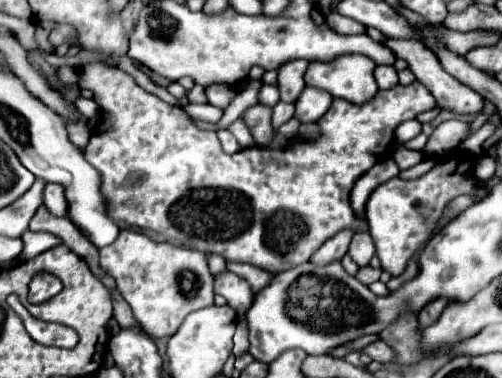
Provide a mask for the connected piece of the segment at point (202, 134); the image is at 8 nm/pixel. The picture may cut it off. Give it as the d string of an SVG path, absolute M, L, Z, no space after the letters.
M92 63L92 65L82 67L82 71L84 71L84 75L82 75L80 83L86 83L84 87L94 91L94 101L102 109L102 119L92 129L90 145L84 149L84 155L86 155L86 161L90 161L102 173L102 195L106 199L106 205L110 209L110 217L114 219L114 223L118 223L120 229L142 231L142 233L146 233L154 241L168 241L168 243L174 241L174 243L178 243L182 247L190 247L190 249L206 253L206 255L216 253L216 255L222 255L226 261L250 263L250 265L256 265L256 267L266 269L270 273L280 273L280 271L286 271L286 269L292 269L292 267L298 267L298 265L306 263L320 249L320 245L326 239L330 239L332 235L336 235L342 229L368 231L366 221L358 219L358 215L350 207L350 191L354 187L354 181L358 177L362 177L372 165L376 165L376 161L382 161L388 155L388 149L394 143L394 129L402 121L416 119L418 113L430 111L430 109L436 107L436 101L430 95L430 91L422 83L418 83L418 81L414 81L412 85L406 85L406 87L404 85L396 85L394 89L378 91L378 95L372 101L364 103L364 105L352 105L352 103L346 103L344 99L334 99L332 107L328 109L328 113L318 121L318 125L320 125L320 137L318 139L314 139L314 141L302 139L302 141L294 143L292 147L286 147L286 149L280 149L280 151L274 151L274 149L268 149L268 147L250 147L250 149L244 149L240 153L228 155L228 153L222 151L214 131L206 131L206 129L196 127L194 121L190 117L186 117L180 107L172 107L172 105L164 103L162 99L158 99L156 95L144 91L134 81L134 77L124 73L122 69L110 67L106 63Z

